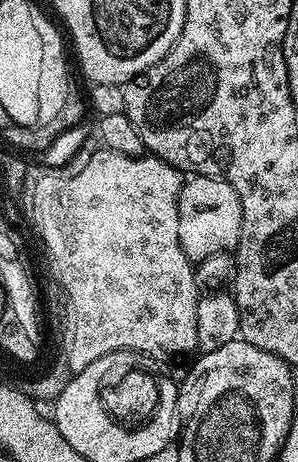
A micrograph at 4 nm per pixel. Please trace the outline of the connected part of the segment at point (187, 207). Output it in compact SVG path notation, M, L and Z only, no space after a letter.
M194 175L181 185L179 194L179 236L189 259L199 262L211 254L237 247L241 236L241 203L227 181L216 176Z

